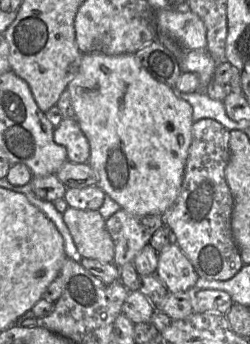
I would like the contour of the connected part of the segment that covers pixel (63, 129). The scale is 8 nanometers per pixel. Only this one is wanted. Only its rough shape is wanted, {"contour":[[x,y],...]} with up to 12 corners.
{"contour":[[63,118],[54,142],[73,163],[87,163],[90,145],[75,118]]}

